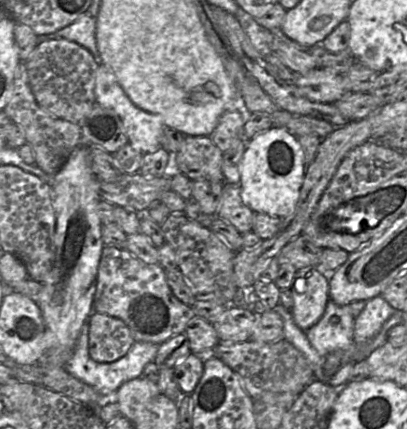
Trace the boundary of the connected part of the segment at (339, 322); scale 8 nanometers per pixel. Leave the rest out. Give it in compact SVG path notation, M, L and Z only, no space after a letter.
M329 299L321 319L304 332L319 355L325 357L333 351L354 352L354 327L349 304L340 306Z

